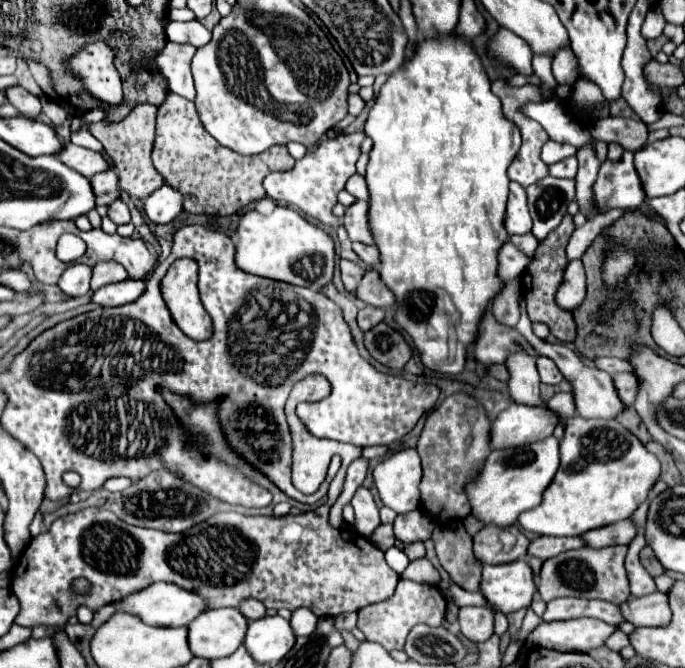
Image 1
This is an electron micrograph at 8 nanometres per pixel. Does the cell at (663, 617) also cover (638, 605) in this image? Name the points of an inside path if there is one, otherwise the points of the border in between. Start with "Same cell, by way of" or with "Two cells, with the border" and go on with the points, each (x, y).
Same cell, by way of (650, 611)

